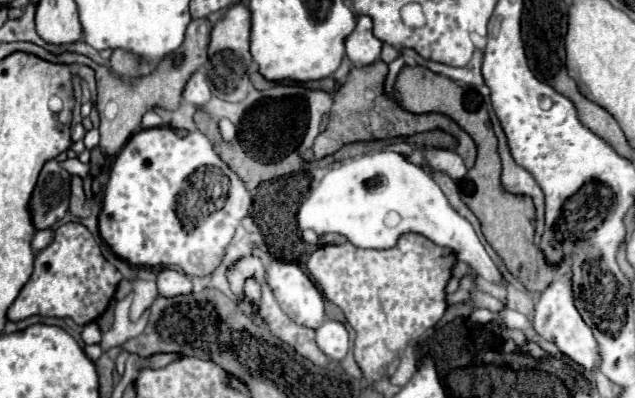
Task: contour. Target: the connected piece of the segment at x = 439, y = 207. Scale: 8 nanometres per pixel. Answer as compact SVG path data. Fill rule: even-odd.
M380 151L380 153L372 153L372 155L354 157L354 159L340 163L338 167L330 169L324 175L324 179L320 181L320 185L316 187L316 191L312 191L306 197L306 201L302 203L302 207L298 211L298 227L314 229L318 235L342 233L348 237L350 243L354 243L362 249L388 249L388 247L394 247L394 243L398 241L398 237L402 233L408 233L408 231L420 233L424 237L428 237L430 241L434 241L436 245L452 249L456 259L468 263L484 279L488 279L492 283L502 283L500 271L488 257L488 253L486 253L484 245L480 243L480 239L476 237L472 225L450 207L446 195L436 185L436 181L430 177L430 173L426 173L422 167L412 165L406 157L392 153L392 151Z

